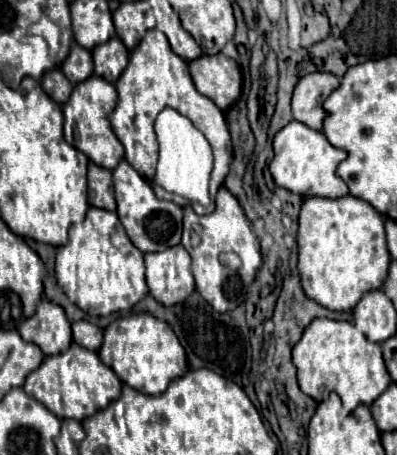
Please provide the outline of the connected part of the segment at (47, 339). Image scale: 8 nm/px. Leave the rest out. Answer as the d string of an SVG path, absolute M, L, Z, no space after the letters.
M48 299L38 303L36 313L18 327L18 333L24 341L36 343L44 355L56 355L72 345L72 325L64 309Z

